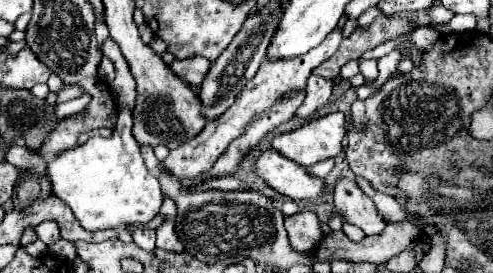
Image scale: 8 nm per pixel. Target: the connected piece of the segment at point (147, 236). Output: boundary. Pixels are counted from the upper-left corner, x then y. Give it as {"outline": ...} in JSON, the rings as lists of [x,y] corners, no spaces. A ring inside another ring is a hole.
{"outline":[[[135,229],[133,241],[145,251],[153,251],[155,249],[155,229]]]}

